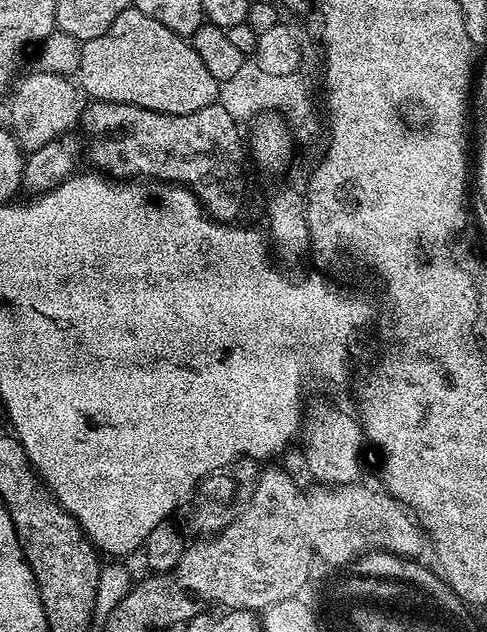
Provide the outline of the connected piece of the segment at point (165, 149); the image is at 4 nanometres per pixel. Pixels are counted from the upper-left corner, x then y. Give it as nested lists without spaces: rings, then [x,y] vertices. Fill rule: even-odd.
[[[107,101],[89,102],[90,106],[80,113],[80,129],[94,138],[88,145],[88,157],[95,170],[114,179],[149,179],[164,181],[171,185],[185,185],[198,196],[202,208],[216,221],[233,222],[242,209],[242,196],[246,193],[246,173],[242,164],[248,161],[244,137],[238,134],[239,122],[225,111],[219,103],[200,107],[192,115],[168,115],[141,109],[135,105],[121,105]]]

